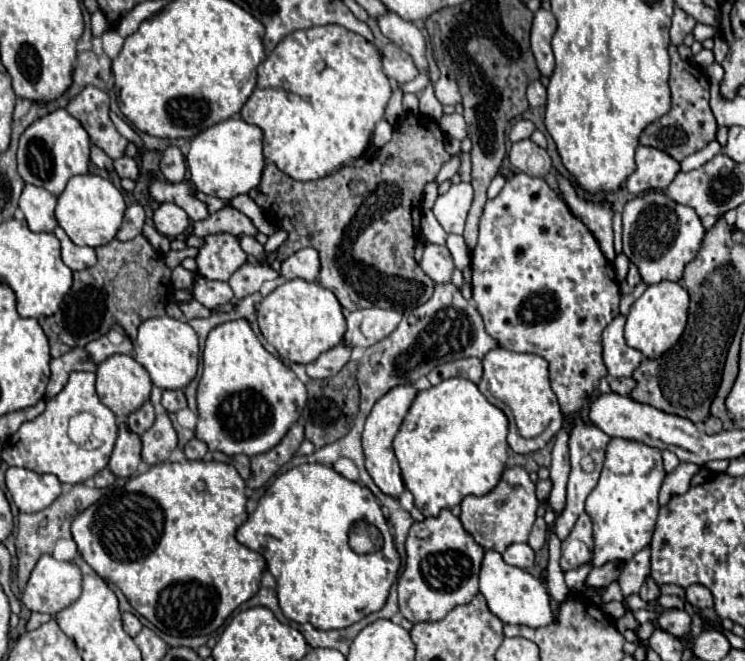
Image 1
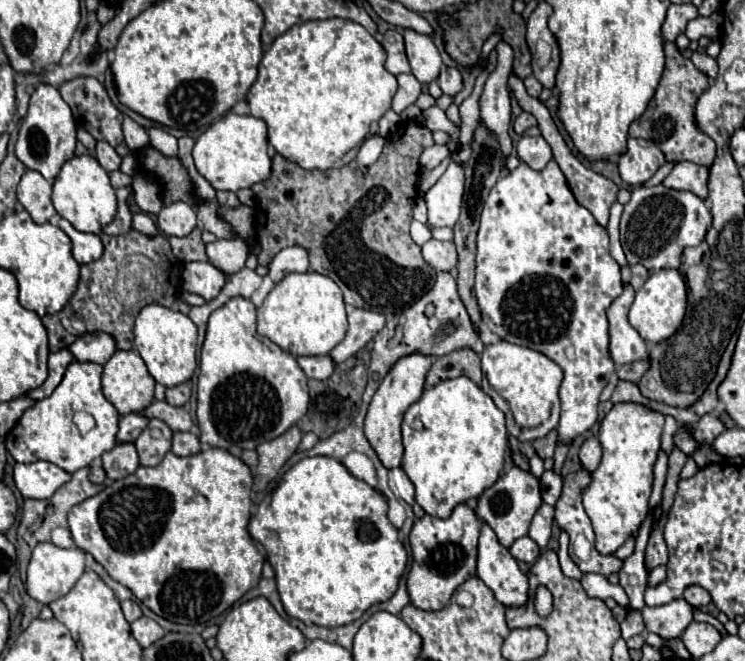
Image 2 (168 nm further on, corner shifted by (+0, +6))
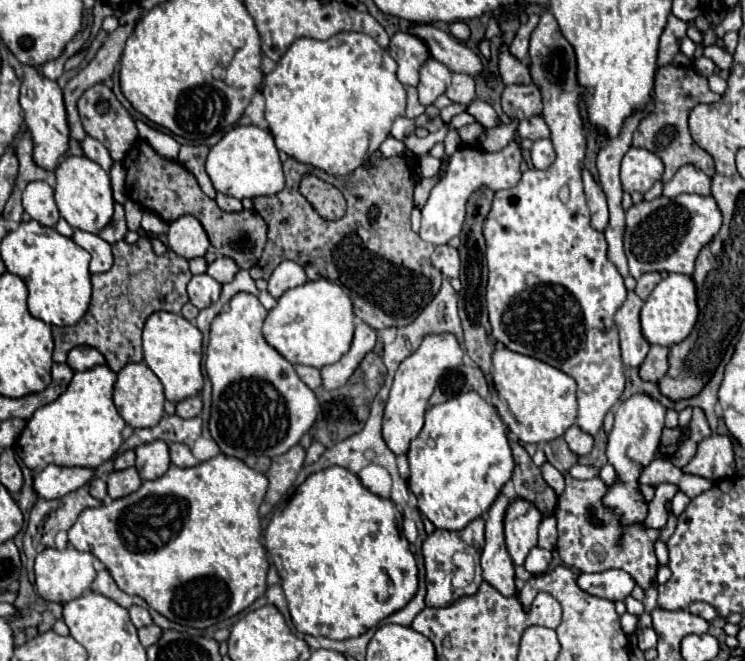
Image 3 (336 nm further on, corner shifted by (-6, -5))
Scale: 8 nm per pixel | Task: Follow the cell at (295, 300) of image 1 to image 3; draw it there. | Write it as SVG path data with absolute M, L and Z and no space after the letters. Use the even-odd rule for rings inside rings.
M324 278L306 282L278 298L278 304L264 320L262 334L288 362L324 368L338 362L350 350L354 336L353 304L338 284Z

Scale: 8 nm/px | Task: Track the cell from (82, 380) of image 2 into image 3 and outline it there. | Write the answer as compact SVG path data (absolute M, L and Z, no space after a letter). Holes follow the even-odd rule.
M106 364L76 372L68 390L60 394L52 404L38 408L16 440L14 452L22 464L34 472L40 472L48 464L94 470L108 462L122 446L120 432L126 426L112 402L114 382L116 374Z

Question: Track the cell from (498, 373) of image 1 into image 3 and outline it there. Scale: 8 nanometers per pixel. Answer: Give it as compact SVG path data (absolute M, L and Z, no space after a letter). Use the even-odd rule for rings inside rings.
M498 348L492 356L492 380L492 403L520 443L550 442L576 422L576 382L558 368L508 348Z

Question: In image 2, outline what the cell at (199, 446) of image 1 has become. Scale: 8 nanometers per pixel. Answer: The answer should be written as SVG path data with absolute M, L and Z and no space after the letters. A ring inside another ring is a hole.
M174 433L172 435L172 453L178 457L194 455L200 451L200 441L194 433Z

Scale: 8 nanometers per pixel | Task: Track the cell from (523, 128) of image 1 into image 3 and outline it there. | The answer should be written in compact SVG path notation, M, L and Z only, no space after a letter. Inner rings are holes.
M532 116L532 120L520 120L518 134L522 138L540 140L540 138L548 138L550 136L550 130L548 130L548 124L544 122L542 116Z

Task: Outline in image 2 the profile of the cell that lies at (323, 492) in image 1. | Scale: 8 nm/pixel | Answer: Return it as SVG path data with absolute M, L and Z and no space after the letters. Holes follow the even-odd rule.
M308 457L298 461L284 473L278 485L262 499L258 513L250 519L248 531L256 539L276 571L278 593L284 611L292 619L312 621L322 627L348 625L362 617L362 613L382 601L388 601L406 569L408 553L398 541L398 529L388 521L386 497L368 483L356 479L340 461L332 457ZM368 521L378 531L378 537L366 541L360 537L360 525Z

